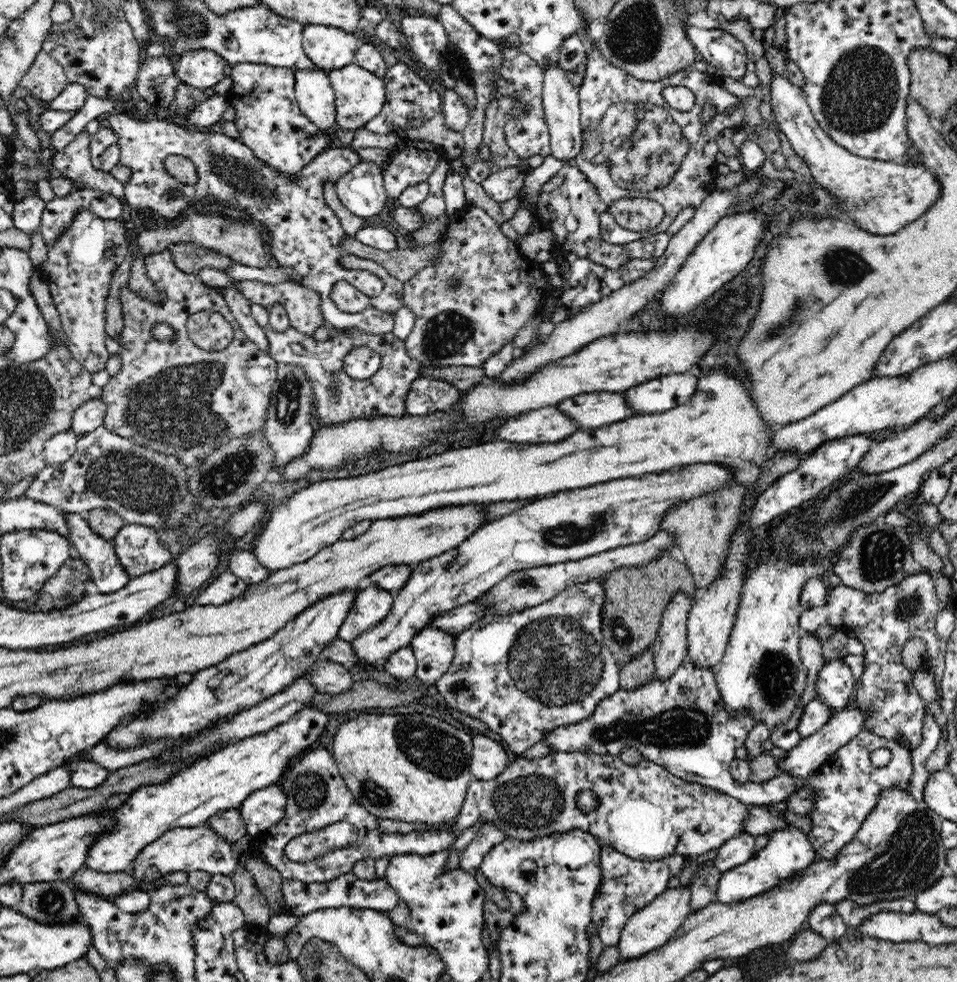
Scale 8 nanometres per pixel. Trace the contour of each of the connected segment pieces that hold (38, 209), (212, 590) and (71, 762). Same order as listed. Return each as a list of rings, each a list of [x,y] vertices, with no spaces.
[[[37,192],[32,196],[24,196],[16,200],[11,214],[14,226],[29,235],[41,230],[40,222],[45,206],[46,202],[38,196]]]
[[[220,574],[213,582],[200,592],[195,600],[200,606],[220,606],[246,592],[247,584],[234,574]]]
[[[83,752],[70,756],[63,764],[71,770],[71,785],[80,789],[96,789],[110,774],[107,769],[88,760]]]

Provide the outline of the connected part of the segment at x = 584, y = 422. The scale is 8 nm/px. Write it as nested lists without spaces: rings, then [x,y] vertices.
[[[619,392],[578,394],[557,404],[556,409],[572,417],[579,431],[601,428],[637,415]]]

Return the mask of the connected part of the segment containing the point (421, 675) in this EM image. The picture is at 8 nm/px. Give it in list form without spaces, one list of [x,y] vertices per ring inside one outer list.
[[[434,627],[418,632],[410,642],[416,657],[415,677],[434,686],[448,672],[455,654],[455,635]]]

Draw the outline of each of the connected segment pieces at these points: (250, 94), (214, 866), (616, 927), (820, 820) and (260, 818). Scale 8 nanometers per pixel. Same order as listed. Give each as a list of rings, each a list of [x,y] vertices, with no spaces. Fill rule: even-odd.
[[[251,62],[235,64],[228,69],[233,84],[225,96],[235,110],[233,123],[239,130],[241,141],[256,157],[276,171],[293,177],[326,149],[330,142],[326,132],[310,122],[296,103],[292,69]]]
[[[206,823],[193,827],[178,827],[164,832],[161,838],[146,846],[132,862],[130,875],[137,882],[142,881],[144,884],[154,884],[157,878],[174,871],[188,873],[192,870],[204,870],[210,875],[231,875],[239,860],[232,845]]]
[[[602,843],[600,846],[602,882],[594,896],[592,919],[605,946],[617,946],[627,921],[636,912],[644,909],[646,904],[652,902],[658,894],[668,890],[668,880],[672,876],[679,876],[682,866],[686,866],[686,857],[670,855],[660,860],[640,861],[618,853]]]
[[[864,729],[831,754],[813,774],[795,780],[798,789],[806,787],[814,793],[814,810],[809,814],[812,828],[806,837],[816,855],[826,860],[838,856],[844,846],[855,838],[868,814],[876,809],[881,793],[889,789],[909,791],[913,773],[911,751],[908,748]],[[878,748],[889,748],[891,751],[891,760],[884,767],[876,767],[870,761],[870,754]]]
[[[278,784],[252,792],[239,808],[247,835],[257,837],[280,821],[285,816],[286,804],[287,794]]]

